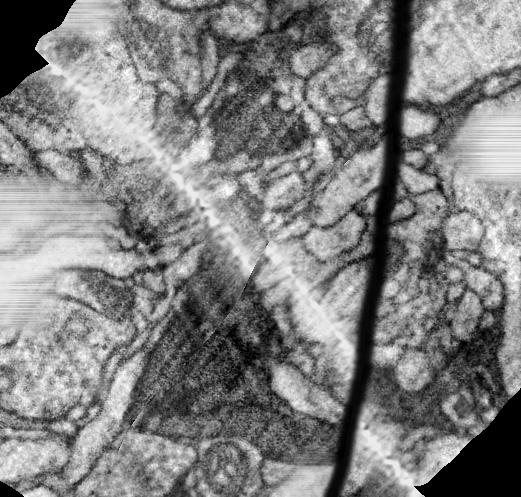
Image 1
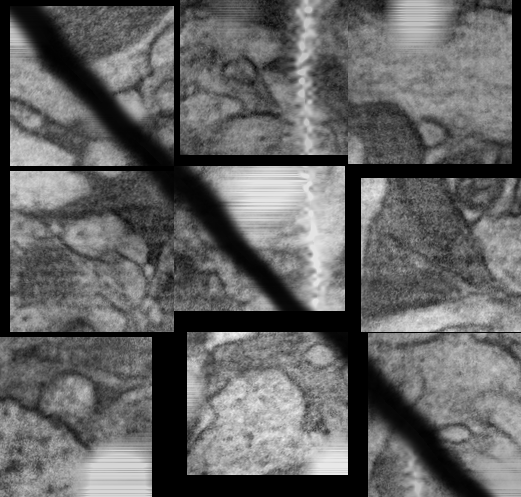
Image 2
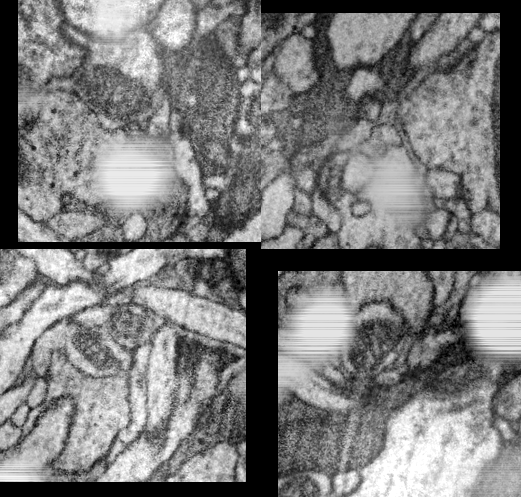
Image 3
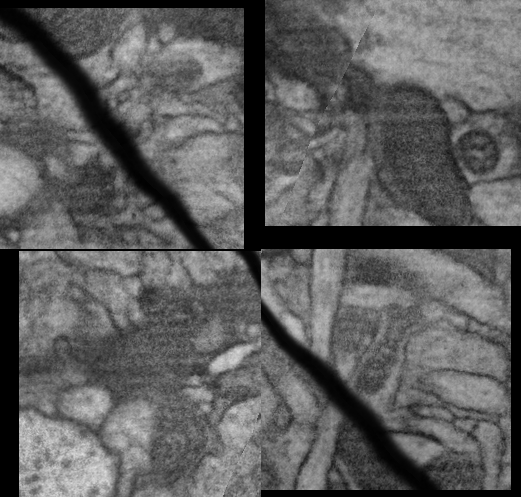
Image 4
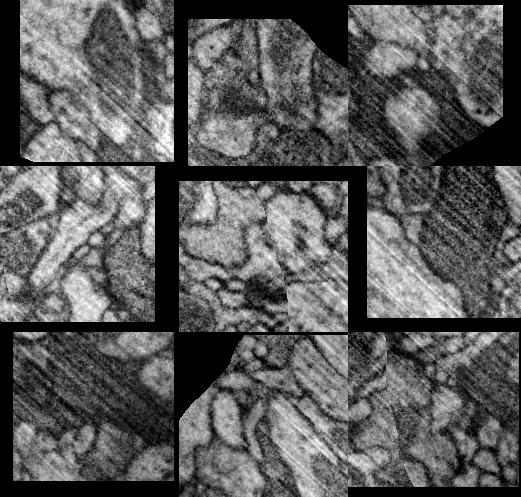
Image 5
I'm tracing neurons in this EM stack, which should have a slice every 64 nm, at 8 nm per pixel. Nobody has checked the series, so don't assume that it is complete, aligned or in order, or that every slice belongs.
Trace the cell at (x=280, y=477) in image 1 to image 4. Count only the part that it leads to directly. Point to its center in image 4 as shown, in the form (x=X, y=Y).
(x=456, y=112)

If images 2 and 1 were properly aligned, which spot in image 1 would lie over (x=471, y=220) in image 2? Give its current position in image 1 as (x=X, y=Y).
(x=199, y=442)

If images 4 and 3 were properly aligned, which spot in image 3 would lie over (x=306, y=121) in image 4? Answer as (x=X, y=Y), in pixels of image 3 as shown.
(x=395, y=359)

